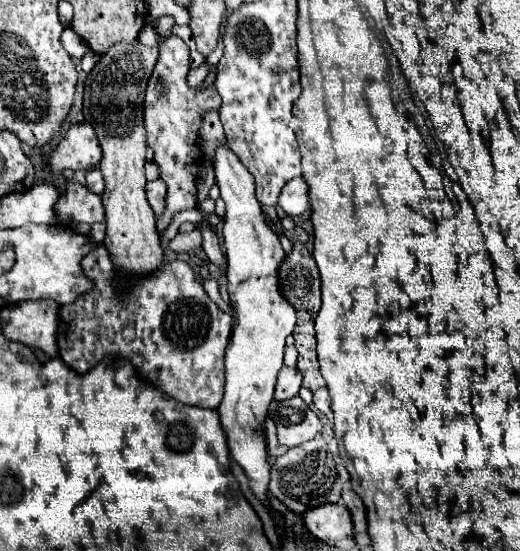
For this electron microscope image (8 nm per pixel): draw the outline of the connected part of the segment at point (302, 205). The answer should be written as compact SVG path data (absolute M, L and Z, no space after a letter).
M294 178L290 180L284 190L280 192L278 204L282 206L282 210L288 216L302 216L310 210L310 202L308 202L308 184L304 182L304 178Z

